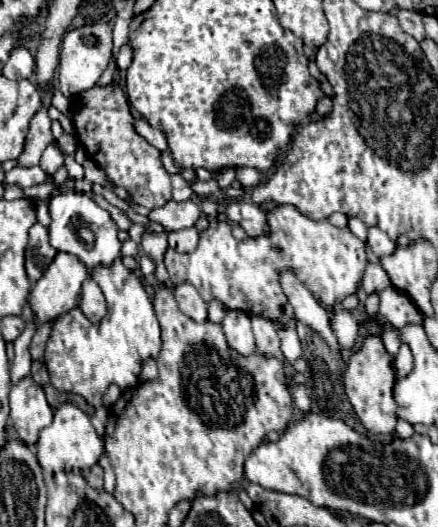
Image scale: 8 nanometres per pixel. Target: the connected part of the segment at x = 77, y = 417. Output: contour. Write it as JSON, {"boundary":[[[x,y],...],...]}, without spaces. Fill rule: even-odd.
{"boundary":[[[63,403],[55,411],[53,423],[39,433],[37,461],[47,473],[57,471],[59,467],[63,467],[63,471],[73,471],[73,469],[87,471],[99,461],[101,455],[103,455],[103,439],[93,429],[89,417],[73,403]]]}

